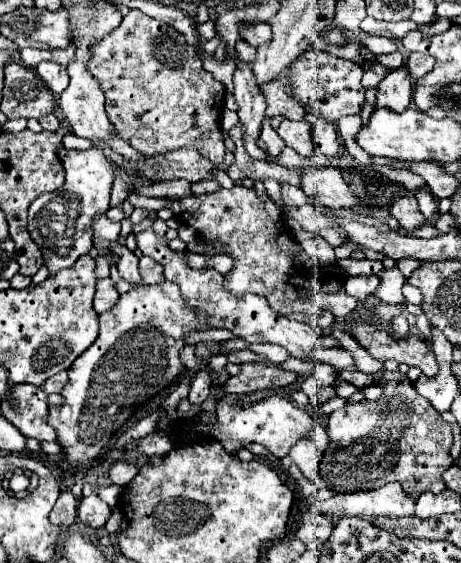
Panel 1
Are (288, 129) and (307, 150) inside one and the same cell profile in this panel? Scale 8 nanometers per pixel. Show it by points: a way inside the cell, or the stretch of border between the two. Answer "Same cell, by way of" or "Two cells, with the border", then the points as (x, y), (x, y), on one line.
Same cell, by way of (295, 141)

